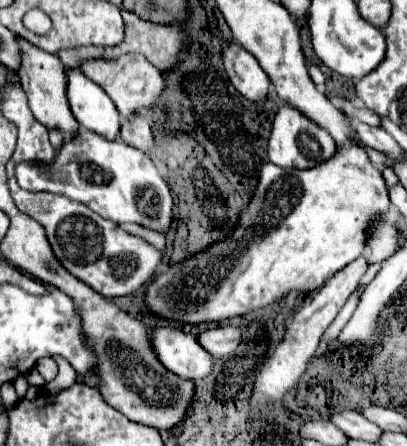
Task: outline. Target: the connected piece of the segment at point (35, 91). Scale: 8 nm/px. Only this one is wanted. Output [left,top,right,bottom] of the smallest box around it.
[16,36,78,140]

